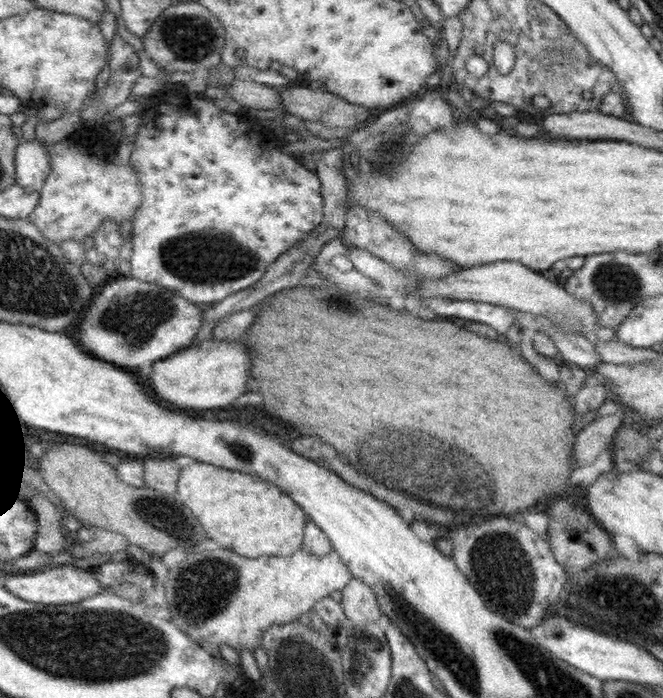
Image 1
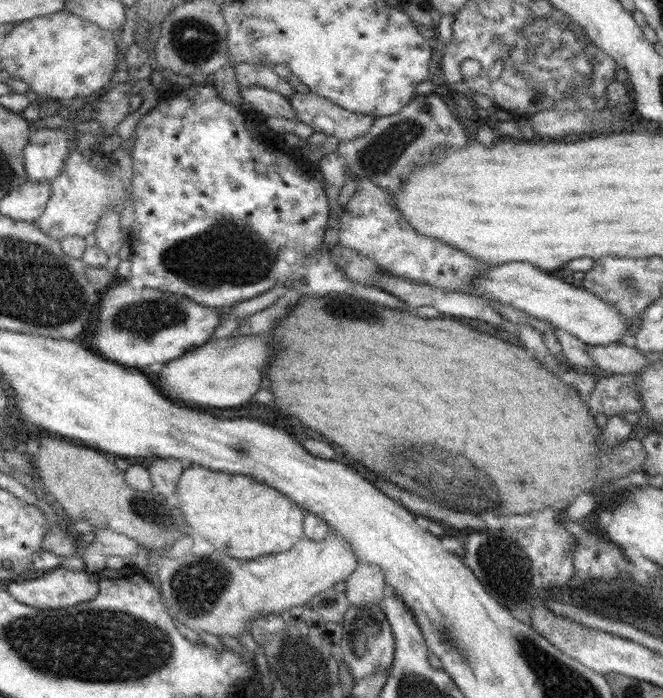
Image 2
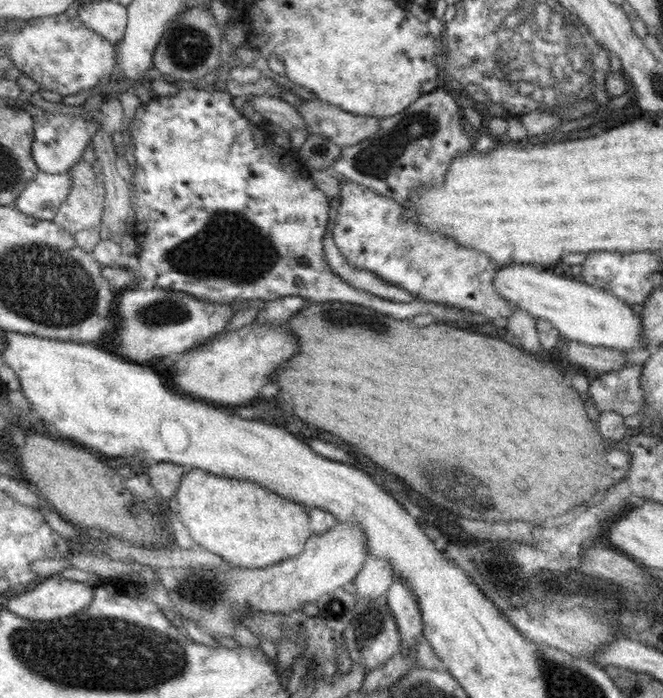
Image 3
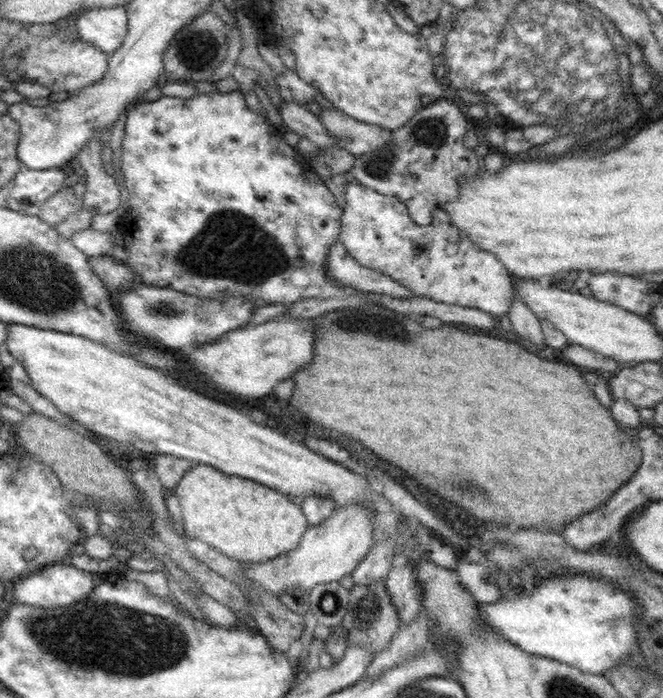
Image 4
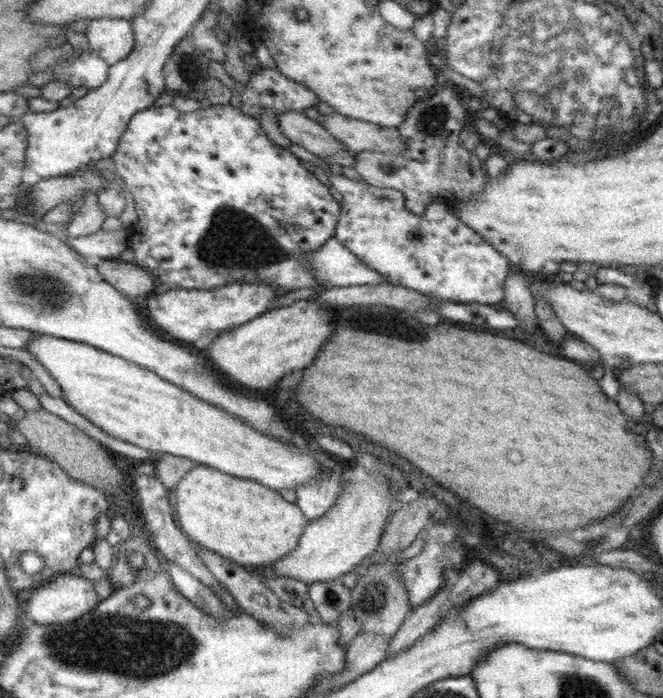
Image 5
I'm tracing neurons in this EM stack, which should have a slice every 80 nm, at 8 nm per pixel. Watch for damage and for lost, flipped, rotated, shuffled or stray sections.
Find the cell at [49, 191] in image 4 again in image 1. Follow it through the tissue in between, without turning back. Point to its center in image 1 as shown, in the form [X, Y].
[14, 202]

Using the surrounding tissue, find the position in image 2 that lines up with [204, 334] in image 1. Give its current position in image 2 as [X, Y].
[208, 339]

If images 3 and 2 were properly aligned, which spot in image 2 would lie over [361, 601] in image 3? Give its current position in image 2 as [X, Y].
[357, 597]

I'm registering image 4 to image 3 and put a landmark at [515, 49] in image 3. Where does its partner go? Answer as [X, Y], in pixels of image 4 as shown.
[523, 55]

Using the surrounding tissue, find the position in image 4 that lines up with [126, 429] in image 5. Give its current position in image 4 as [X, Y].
[122, 429]

